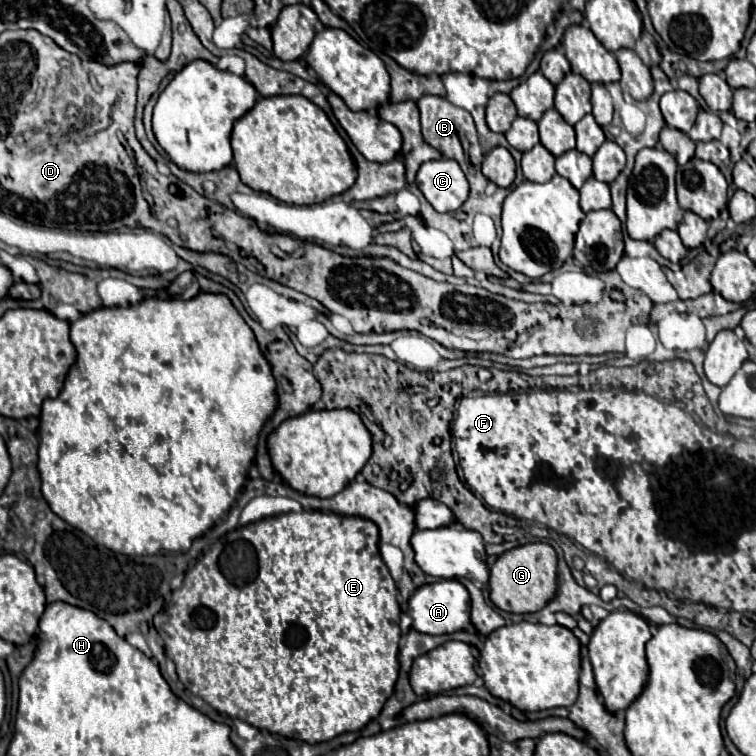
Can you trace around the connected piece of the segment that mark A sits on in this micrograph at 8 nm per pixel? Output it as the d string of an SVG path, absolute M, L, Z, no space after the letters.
M439 580L419 586L409 598L409 616L413 618L413 628L423 634L451 634L463 630L469 622L469 592L459 580Z

